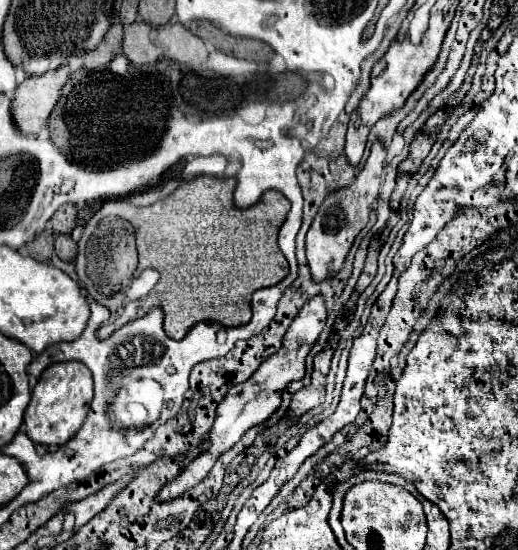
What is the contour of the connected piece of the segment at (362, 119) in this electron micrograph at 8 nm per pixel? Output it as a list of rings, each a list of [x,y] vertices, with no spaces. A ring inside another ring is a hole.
[[[441,18],[441,26],[429,26],[427,34],[423,36],[423,42],[419,46],[411,44],[411,40],[395,40],[387,54],[373,66],[371,70],[371,88],[367,90],[365,98],[361,100],[359,108],[351,114],[351,120],[349,120],[349,130],[347,130],[347,144],[345,144],[345,154],[347,154],[347,160],[351,164],[359,164],[361,156],[363,156],[363,150],[365,150],[365,140],[367,140],[367,134],[369,130],[373,128],[373,124],[397,110],[403,106],[403,102],[407,100],[407,96],[417,88],[417,84],[423,80],[425,72],[435,64],[437,60],[437,54],[441,50],[441,42],[445,38],[445,30],[449,26],[451,18]]]

